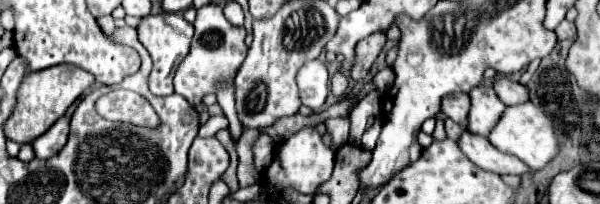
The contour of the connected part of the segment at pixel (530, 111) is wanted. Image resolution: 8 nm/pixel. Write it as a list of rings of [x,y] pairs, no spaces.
[[[524,103],[518,107],[506,107],[504,117],[496,123],[496,129],[492,129],[488,139],[502,153],[522,159],[532,171],[544,169],[560,151],[552,119],[540,107],[536,107],[532,103]]]

